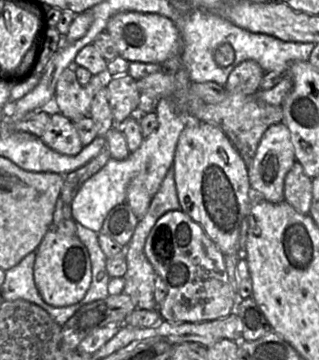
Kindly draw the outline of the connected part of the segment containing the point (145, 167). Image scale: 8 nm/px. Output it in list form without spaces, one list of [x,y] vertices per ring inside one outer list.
[[[160,98],[158,100],[155,113],[157,115],[158,127],[150,136],[144,138],[142,144],[136,151],[131,152],[128,157],[123,160],[111,158],[98,172],[88,178],[81,185],[71,201],[71,217],[76,223],[99,233],[108,212],[115,206],[121,203],[126,203],[126,189],[129,182],[134,177],[140,177],[144,181],[146,189],[151,196],[154,196],[154,194],[158,191],[169,168],[173,165],[175,150],[181,132],[190,122],[201,121],[196,120],[192,115],[188,115],[187,112],[179,111],[176,101],[172,98]]]

